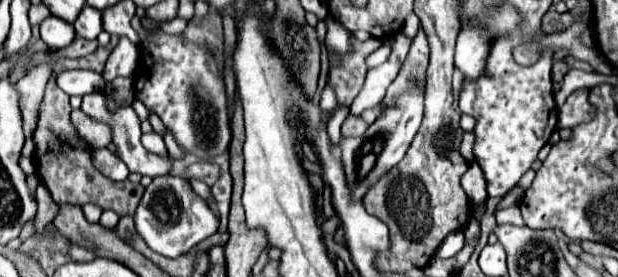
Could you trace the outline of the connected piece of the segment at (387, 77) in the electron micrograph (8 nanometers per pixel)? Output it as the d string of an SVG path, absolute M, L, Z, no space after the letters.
M398 33L388 61L374 69L368 69L366 83L364 83L360 95L352 103L352 115L360 115L364 109L376 107L382 101L388 85L396 79L400 65L404 63L404 59L408 55L408 49L410 49L410 37L406 37L404 33Z

